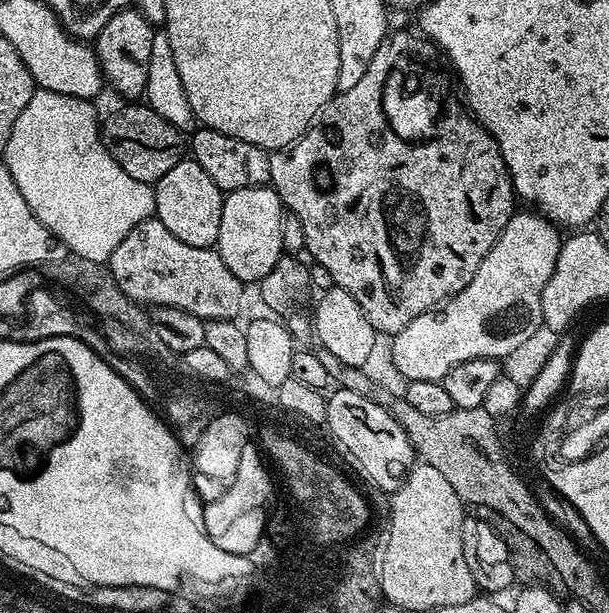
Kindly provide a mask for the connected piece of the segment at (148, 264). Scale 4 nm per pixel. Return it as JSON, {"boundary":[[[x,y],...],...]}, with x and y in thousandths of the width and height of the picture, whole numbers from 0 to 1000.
{"boundary":[[[259,357],[227,362],[227,369],[220,369],[220,375],[213,375],[213,382],[207,382],[207,388],[200,388],[194,401],[187,401],[187,414],[181,414],[174,432],[207,486],[227,498],[305,506],[332,524],[371,522],[388,515],[397,458],[384,449],[378,434],[371,434],[371,427],[365,427],[360,409],[353,403],[310,401],[309,396],[297,395]]]}

